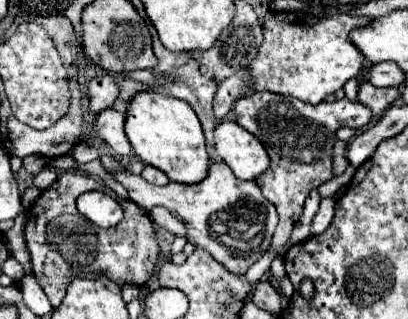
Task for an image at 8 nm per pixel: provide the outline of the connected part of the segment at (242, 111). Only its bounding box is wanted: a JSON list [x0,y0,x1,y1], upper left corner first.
[234,91,372,249]

